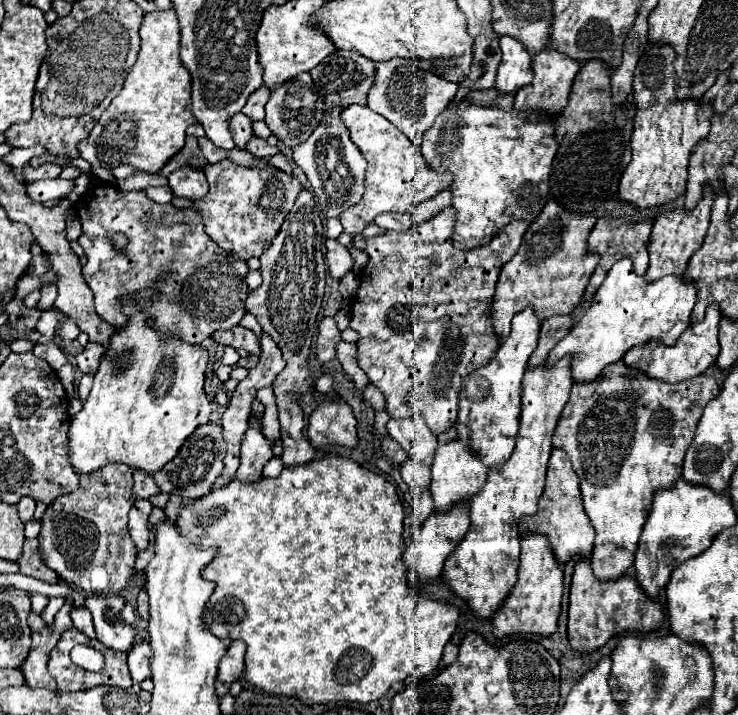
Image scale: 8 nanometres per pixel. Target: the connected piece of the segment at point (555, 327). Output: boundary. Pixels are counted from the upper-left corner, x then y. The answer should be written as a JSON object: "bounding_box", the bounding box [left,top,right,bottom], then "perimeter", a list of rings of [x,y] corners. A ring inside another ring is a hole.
{"bounding_box":[528,315,572,367],"perimeter":[[[554,315],[554,317],[548,317],[544,323],[542,323],[542,329],[540,329],[540,341],[538,341],[538,347],[536,351],[532,353],[530,357],[530,363],[528,367],[536,367],[536,365],[542,365],[548,357],[548,353],[552,351],[552,347],[570,331],[572,327],[572,315]]]}

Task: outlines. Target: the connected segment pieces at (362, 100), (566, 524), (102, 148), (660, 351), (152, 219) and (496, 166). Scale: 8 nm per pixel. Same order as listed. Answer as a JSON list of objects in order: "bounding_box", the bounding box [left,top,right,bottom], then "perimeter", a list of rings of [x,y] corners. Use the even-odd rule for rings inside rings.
[{"bounding_box":[310,49,376,109],"perimeter":[[[338,49],[332,55],[328,55],[326,59],[322,59],[310,71],[310,75],[314,79],[318,93],[324,97],[326,109],[330,109],[330,107],[348,107],[352,103],[366,105],[366,95],[368,95],[368,89],[374,81],[374,69],[376,69],[376,63],[372,63],[372,59],[364,59],[364,57],[356,55],[354,51],[340,51]]]},{"bounding_box":[520,449,594,563],"perimeter":[[[554,449],[550,463],[548,463],[548,477],[544,493],[538,501],[538,513],[526,515],[520,519],[520,533],[524,531],[540,531],[546,533],[552,545],[552,551],[560,563],[566,563],[570,559],[584,557],[588,559],[594,547],[594,527],[582,507],[582,495],[580,495],[580,477],[576,471],[572,471],[572,461],[564,451]]]},{"bounding_box":[80,11,196,173],"perimeter":[[[176,11],[146,13],[140,27],[140,53],[128,73],[122,91],[102,113],[92,137],[80,143],[80,157],[92,167],[114,169],[122,163],[146,173],[160,171],[186,141],[188,125],[196,123],[192,115],[192,81],[188,69],[180,63],[180,25]]]},{"bounding_box":[624,305,720,383],"perimeter":[[[710,305],[706,309],[706,317],[700,323],[694,323],[680,335],[680,339],[672,347],[664,347],[664,343],[646,343],[644,347],[632,347],[624,355],[624,363],[644,371],[648,377],[664,381],[664,383],[680,383],[690,377],[704,373],[718,357],[718,323],[720,323],[720,305]]]},{"bounding_box":[76,185,248,343],"perimeter":[[[94,185],[90,191],[82,195],[82,199],[76,203],[76,211],[82,221],[82,235],[80,245],[84,247],[88,263],[82,269],[82,275],[90,289],[94,291],[94,303],[96,313],[108,321],[114,327],[124,325],[124,313],[120,309],[122,297],[138,293],[140,289],[148,287],[152,281],[158,279],[162,271],[170,271],[170,277],[160,283],[160,299],[154,299],[152,303],[146,303],[148,315],[152,317],[152,323],[158,331],[164,335],[178,335],[186,343],[202,343],[206,337],[210,337],[218,329],[230,329],[240,323],[240,319],[246,313],[246,297],[248,297],[248,263],[240,261],[216,247],[212,239],[208,239],[208,233],[202,227],[202,215],[194,209],[180,209],[172,203],[160,205],[152,201],[146,191],[122,191],[114,185]],[[124,233],[128,237],[128,245],[122,251],[116,251],[112,247],[112,235]]]},{"bounding_box":[422,99,558,249],"perimeter":[[[460,99],[460,101],[452,101],[438,117],[436,117],[436,123],[424,133],[424,141],[422,141],[422,151],[424,151],[424,157],[428,161],[430,167],[434,167],[436,171],[452,171],[454,173],[454,181],[452,181],[452,207],[456,209],[456,231],[452,235],[454,243],[458,249],[472,249],[472,247],[478,247],[478,245],[484,245],[488,243],[506,223],[510,223],[512,219],[524,219],[524,221],[534,221],[538,217],[538,213],[542,211],[546,199],[548,199],[548,193],[550,193],[550,171],[552,171],[552,161],[554,161],[554,155],[556,155],[556,135],[554,135],[554,127],[556,127],[556,121],[558,121],[558,115],[548,115],[546,111],[516,111],[516,109],[500,109],[500,107],[484,107],[484,105],[478,105],[478,103],[470,103],[470,99]]]}]

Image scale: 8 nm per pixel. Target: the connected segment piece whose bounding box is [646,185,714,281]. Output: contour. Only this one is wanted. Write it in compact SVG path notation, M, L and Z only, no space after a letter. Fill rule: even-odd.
M704 185L702 191L702 199L698 201L698 205L688 211L684 207L674 209L670 213L660 213L654 221L654 229L652 229L652 237L650 237L650 245L648 245L648 253L650 253L650 267L646 271L646 279L660 279L664 275L682 275L686 269L688 259L692 257L692 253L702 245L706 229L708 229L708 221L710 221L710 209L712 209L712 199L714 199L714 191L710 185Z

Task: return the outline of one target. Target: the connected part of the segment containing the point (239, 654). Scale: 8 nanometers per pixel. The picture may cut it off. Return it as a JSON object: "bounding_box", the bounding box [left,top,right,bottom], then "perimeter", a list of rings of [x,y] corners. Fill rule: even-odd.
{"bounding_box":[218,639,246,683],"perimeter":[[[236,639],[228,645],[226,655],[220,661],[220,669],[218,669],[218,679],[232,683],[236,679],[242,677],[244,671],[244,653],[246,653],[246,643]]]}

